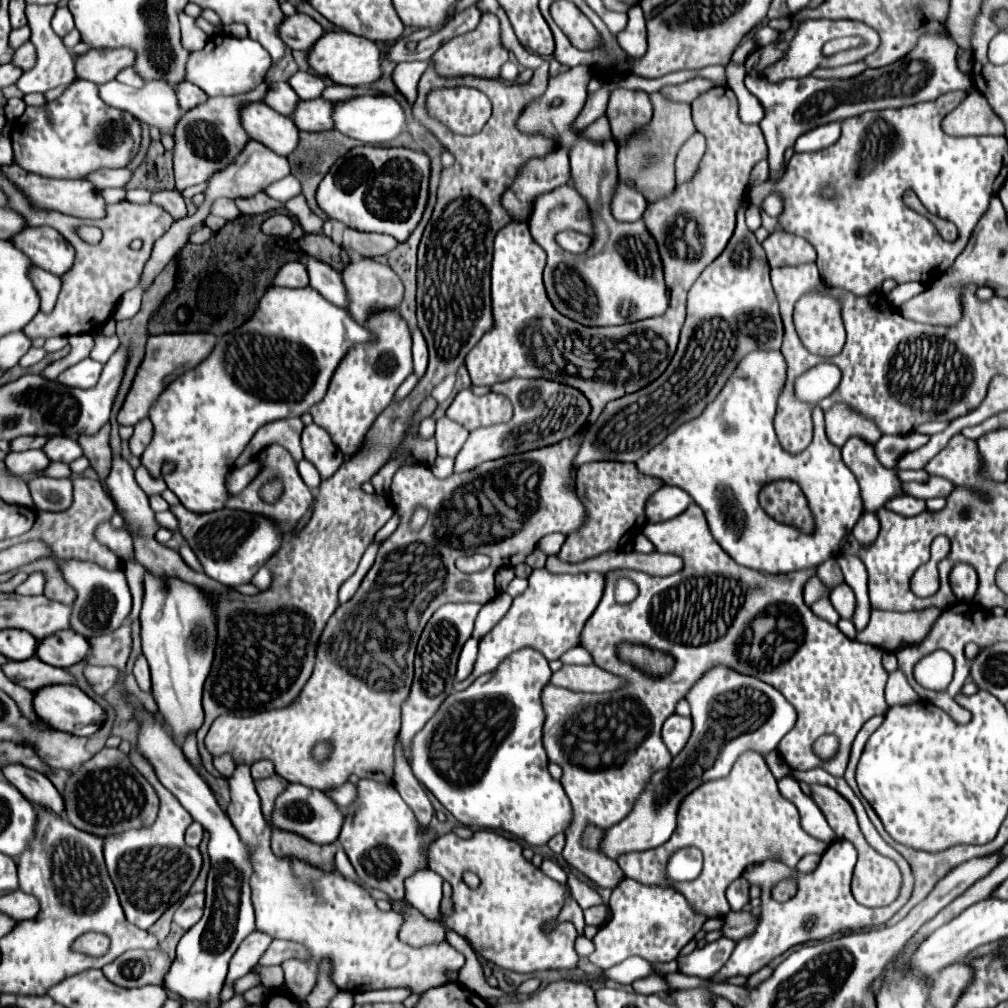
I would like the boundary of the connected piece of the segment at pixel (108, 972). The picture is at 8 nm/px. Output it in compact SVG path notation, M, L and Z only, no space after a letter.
M129 950L115 962L103 968L107 980L121 988L139 988L147 984L165 984L165 972L169 970L169 958L165 952L155 950Z

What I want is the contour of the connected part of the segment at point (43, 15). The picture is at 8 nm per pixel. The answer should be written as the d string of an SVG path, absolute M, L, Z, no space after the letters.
M26 5L27 24L31 26L31 42L37 48L37 62L31 70L25 70L23 76L17 80L17 88L23 94L45 94L47 90L53 90L57 86L69 86L77 76L73 70L73 56L65 48L63 40L53 32L51 20L57 5Z

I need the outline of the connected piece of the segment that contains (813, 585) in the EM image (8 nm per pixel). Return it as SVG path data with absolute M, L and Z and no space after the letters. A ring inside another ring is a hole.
M815 576L809 578L807 584L805 584L805 588L803 588L803 596L805 596L805 602L807 602L809 606L811 606L811 602L813 602L813 598L819 598L819 596L825 594L825 592L829 594L829 590L825 590Z

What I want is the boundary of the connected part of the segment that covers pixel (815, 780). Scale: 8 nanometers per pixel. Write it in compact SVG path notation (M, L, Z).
M813 768L813 770L807 770L807 772L791 772L791 774L795 776L795 780L801 780L801 782L807 782L807 784L829 786L829 788L837 790L845 800L849 800L849 804L853 806L853 810L857 814L861 832L873 832L873 848L879 854L883 854L883 856L887 856L887 858L891 858L891 860L895 860L899 864L899 868L903 872L901 894L899 894L899 898L893 904L883 906L883 908L861 906L853 898L851 888L849 888L851 886L853 868L855 868L855 862L857 862L857 850L847 840L833 842L825 850L825 854L823 854L817 870L813 870L809 874L799 874L799 890L795 894L795 898L791 898L787 902L775 902L770 892L777 882L792 877L794 870L791 870L783 862L779 862L779 860L767 860L761 862L761 864L753 864L751 868L747 868L743 872L743 876L749 880L749 884L757 884L761 888L761 916L759 916L759 924L757 924L757 928L755 928L753 934L737 940L737 946L735 946L729 962L711 978L713 982L723 982L725 978L731 978L731 976L737 976L737 974L751 976L757 970L761 970L763 966L767 966L775 956L781 956L783 952L787 952L791 946L797 946L797 944L805 944L805 942L811 942L811 940L825 940L825 938L829 938L833 934L839 934L839 932L851 932L851 930L881 926L881 924L885 924L909 900L909 896L913 892L915 878L913 878L913 872L909 868L909 862L879 836L879 832L871 824L869 816L865 814L865 808L863 808L861 800L847 786L845 778L831 776L823 768Z

